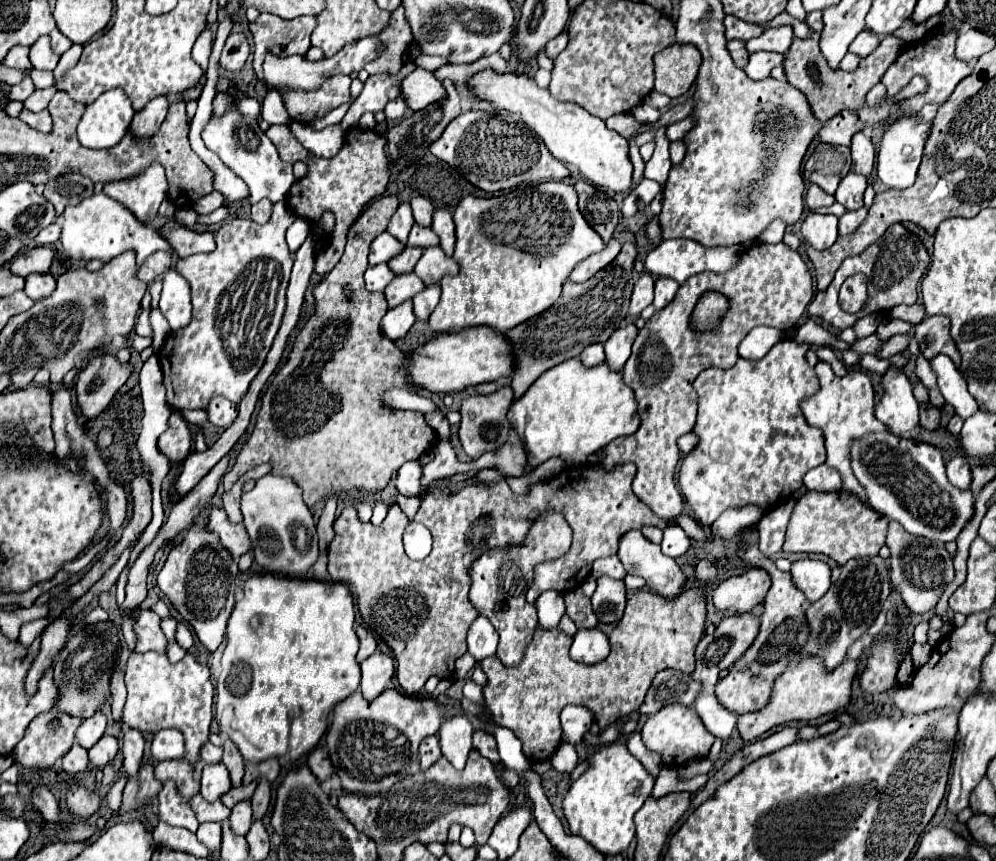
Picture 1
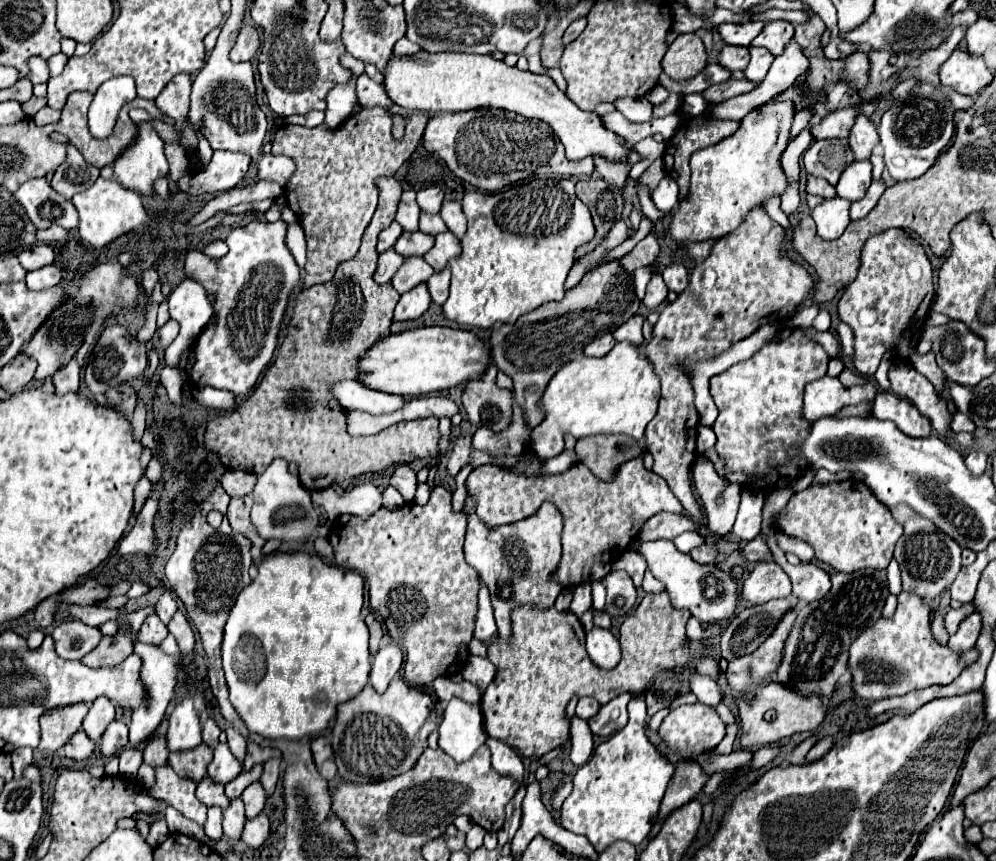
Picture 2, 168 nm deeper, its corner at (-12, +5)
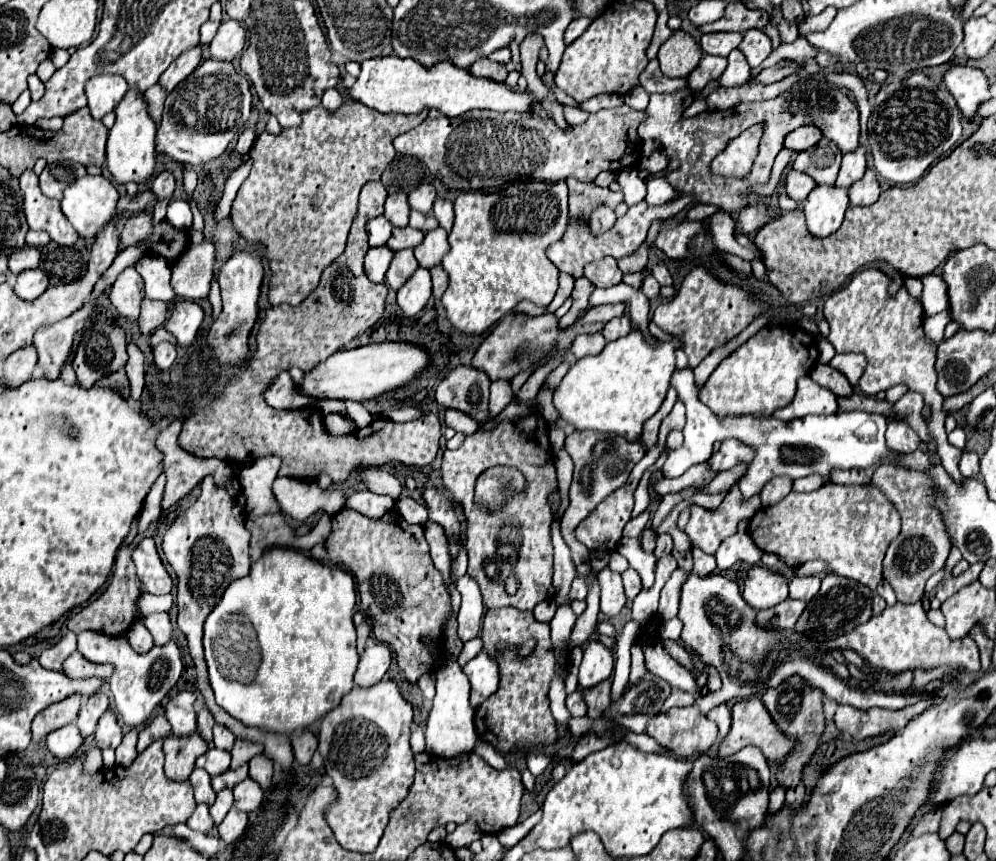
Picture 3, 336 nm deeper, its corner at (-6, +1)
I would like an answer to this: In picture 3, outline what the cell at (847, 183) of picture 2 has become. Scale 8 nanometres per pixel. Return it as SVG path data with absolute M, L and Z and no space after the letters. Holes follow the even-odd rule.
M858 147L858 151L850 151L842 159L842 167L836 179L836 187L850 189L858 179L866 173L866 149Z

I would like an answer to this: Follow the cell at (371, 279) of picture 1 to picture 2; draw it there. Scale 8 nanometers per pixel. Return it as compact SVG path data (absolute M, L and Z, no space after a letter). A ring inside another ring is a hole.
M394 249L392 251L382 251L380 257L378 257L378 269L374 273L374 281L380 283L380 285L388 283L402 263L404 263L404 257L398 255Z

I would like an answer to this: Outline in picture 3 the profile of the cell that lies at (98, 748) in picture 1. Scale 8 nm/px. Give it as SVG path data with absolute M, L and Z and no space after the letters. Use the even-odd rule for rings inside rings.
M108 711L106 715L102 715L102 719L98 721L98 729L96 729L94 737L96 737L96 743L98 743L100 749L106 749L106 747L116 749L120 745L120 741L122 741L122 727L118 725L114 713Z

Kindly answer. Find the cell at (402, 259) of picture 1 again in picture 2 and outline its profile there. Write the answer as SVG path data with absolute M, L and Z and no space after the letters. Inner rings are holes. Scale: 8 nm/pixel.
M416 231L416 233L402 233L400 239L396 241L396 251L402 255L402 257L412 257L412 255L418 255L422 257L424 251L428 251L434 243L434 237L432 235L426 235L422 231Z

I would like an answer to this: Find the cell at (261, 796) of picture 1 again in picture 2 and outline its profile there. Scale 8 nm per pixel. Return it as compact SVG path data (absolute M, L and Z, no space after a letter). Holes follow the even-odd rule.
M268 759L264 763L264 771L262 771L262 777L260 777L260 783L262 783L262 787L266 789L268 795L274 793L278 777L280 777L280 759Z

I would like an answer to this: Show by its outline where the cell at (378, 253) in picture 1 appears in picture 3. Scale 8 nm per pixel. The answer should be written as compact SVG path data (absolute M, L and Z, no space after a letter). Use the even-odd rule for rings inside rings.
M384 215L370 219L366 229L368 229L368 237L370 237L370 247L382 247L392 235L392 225L390 225L390 221L384 219Z

